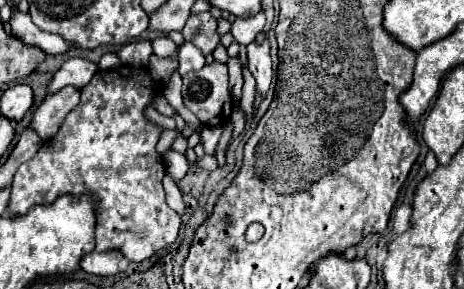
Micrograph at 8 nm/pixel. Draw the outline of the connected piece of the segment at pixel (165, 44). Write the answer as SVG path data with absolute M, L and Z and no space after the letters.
M159 37L153 41L153 53L159 57L173 57L177 53L177 45L169 37Z

